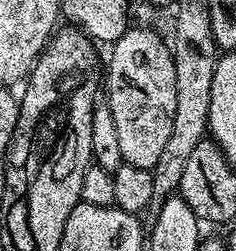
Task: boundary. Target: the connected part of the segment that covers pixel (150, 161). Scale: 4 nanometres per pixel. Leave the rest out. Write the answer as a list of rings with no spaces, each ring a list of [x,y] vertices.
[[[128,30],[110,47],[111,59],[105,62],[105,105],[113,112],[121,156],[128,166],[152,171],[165,150],[177,109],[177,79],[174,72],[172,47],[155,30]]]

